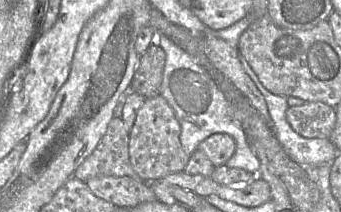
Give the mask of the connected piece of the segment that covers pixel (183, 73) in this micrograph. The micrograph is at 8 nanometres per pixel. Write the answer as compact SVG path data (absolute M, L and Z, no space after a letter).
M158 32L158 45L166 54L160 94L173 108L181 125L180 143L184 151L188 155L192 155L197 150L198 145L210 135L226 133L234 139L236 149L224 165L257 175L260 161L253 152L244 131L229 115L228 101L211 74L199 65L189 53L161 32Z

